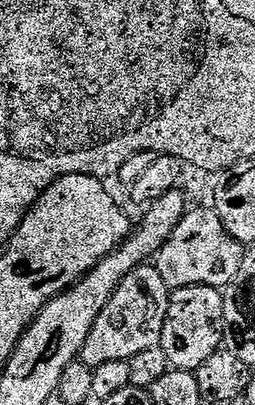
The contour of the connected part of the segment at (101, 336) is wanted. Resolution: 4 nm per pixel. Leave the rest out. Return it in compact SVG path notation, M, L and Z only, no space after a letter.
M142 265L129 271L117 288L113 290L109 300L103 305L95 325L91 325L91 333L87 333L87 341L79 356L80 362L88 363L90 367L95 368L100 363L107 362L108 359L130 360L140 350L154 346L161 337L161 330L165 324L165 314L169 308L170 294L171 289L163 281L157 266Z

